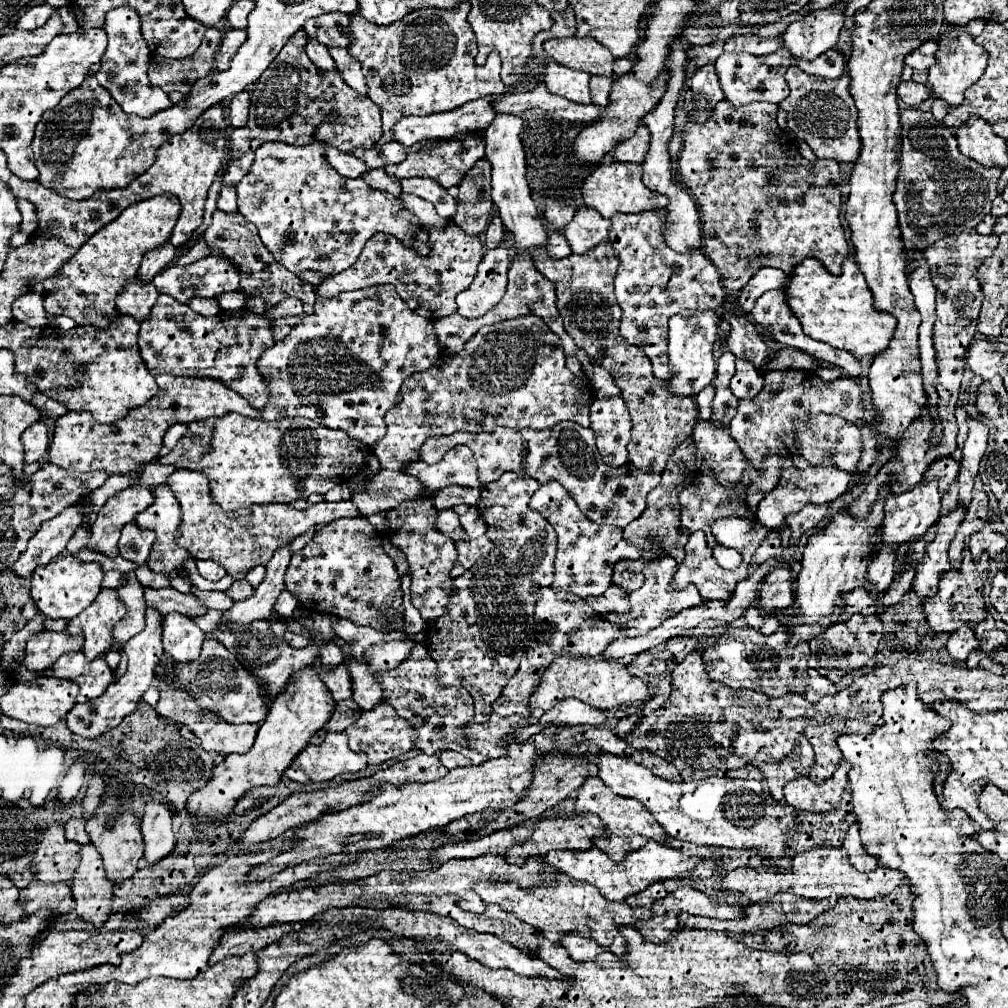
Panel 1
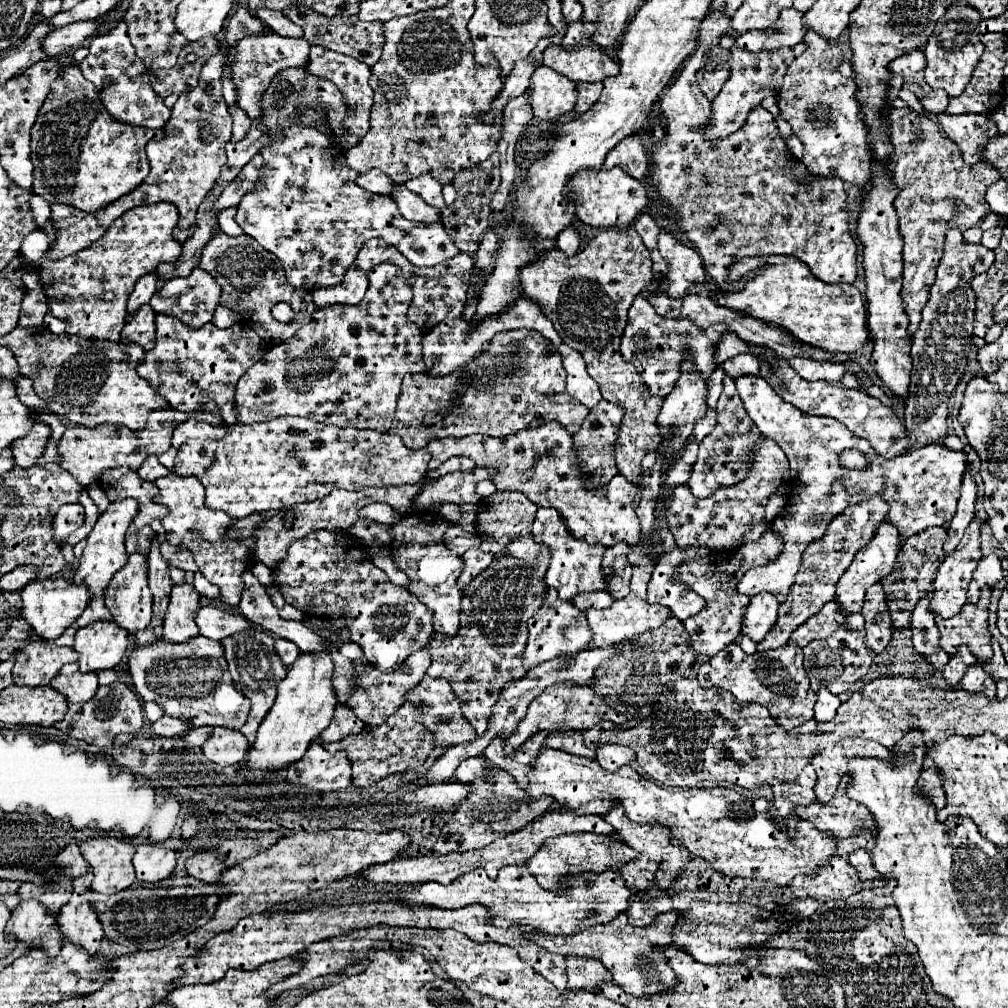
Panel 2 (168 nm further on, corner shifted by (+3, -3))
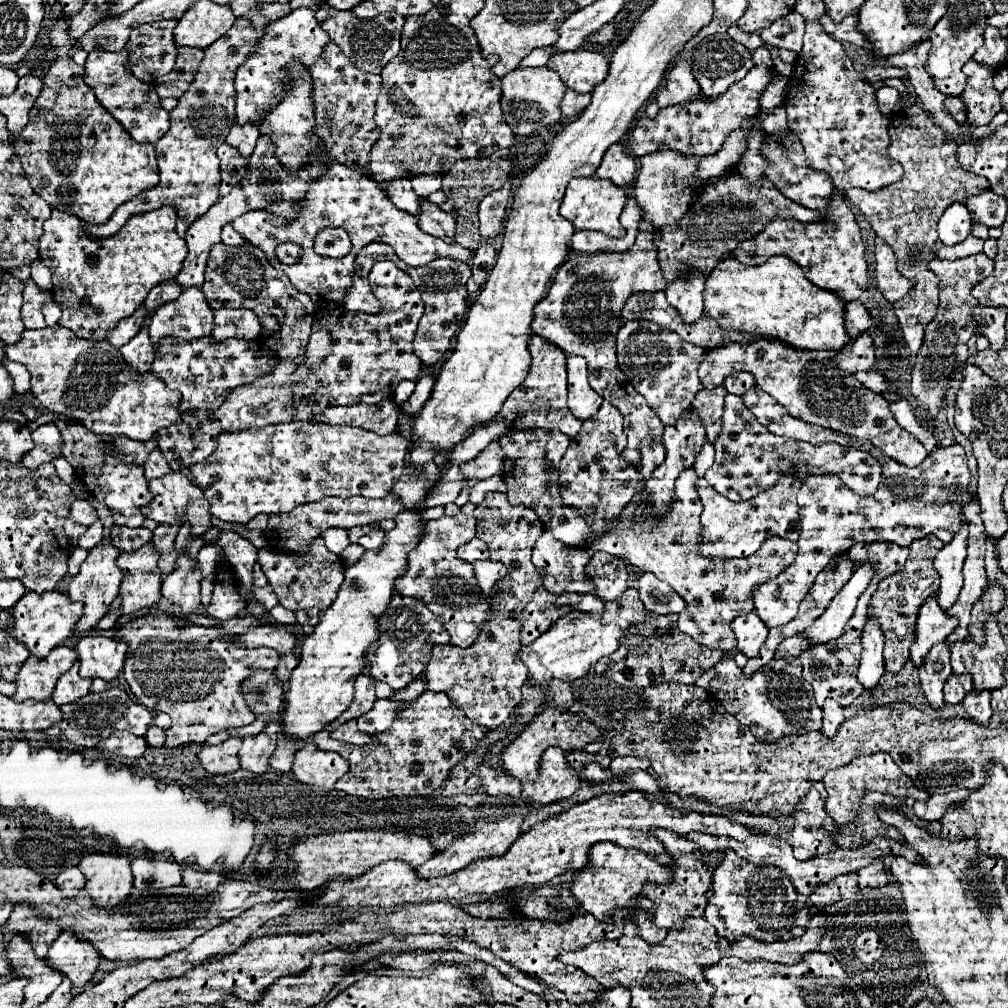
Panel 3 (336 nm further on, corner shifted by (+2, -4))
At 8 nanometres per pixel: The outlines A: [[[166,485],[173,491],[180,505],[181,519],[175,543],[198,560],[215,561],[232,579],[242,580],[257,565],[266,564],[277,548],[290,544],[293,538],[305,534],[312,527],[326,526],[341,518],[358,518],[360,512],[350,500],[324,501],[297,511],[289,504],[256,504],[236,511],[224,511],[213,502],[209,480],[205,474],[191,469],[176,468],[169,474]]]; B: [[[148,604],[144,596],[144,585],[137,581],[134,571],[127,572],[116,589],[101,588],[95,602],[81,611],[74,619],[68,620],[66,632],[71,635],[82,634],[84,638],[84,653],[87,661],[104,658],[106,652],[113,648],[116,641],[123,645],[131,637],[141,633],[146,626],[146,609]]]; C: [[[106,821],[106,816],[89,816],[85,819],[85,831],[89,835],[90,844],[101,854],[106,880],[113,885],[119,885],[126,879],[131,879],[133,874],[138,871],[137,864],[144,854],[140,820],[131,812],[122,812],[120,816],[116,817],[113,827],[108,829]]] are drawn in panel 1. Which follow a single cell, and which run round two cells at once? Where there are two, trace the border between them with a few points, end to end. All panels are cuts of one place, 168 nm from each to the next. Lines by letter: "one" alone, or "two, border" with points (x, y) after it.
A: one
B: two, border (116, 589), (115, 592), (124, 607), (125, 613), (112, 629), (114, 640)
C: one

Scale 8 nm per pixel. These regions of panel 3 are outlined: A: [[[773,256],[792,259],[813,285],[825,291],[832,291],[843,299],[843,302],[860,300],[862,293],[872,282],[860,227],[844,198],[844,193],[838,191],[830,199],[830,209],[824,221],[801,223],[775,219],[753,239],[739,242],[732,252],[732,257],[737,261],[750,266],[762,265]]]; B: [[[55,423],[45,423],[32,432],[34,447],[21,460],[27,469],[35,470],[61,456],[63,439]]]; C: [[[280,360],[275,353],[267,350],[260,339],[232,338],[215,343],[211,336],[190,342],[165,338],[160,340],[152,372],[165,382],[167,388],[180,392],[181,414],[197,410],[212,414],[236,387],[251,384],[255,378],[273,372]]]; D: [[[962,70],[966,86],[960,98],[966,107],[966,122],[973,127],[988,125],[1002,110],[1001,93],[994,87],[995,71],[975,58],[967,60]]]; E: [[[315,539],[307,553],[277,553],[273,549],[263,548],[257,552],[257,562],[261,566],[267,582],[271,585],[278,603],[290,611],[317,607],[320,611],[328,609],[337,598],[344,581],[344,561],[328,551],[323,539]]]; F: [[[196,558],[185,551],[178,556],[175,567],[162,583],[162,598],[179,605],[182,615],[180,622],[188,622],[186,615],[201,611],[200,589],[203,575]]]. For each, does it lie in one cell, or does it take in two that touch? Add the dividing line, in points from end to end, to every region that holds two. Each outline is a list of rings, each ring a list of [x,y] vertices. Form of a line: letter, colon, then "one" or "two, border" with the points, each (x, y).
A: one
B: one
C: one
D: one
E: one
F: one

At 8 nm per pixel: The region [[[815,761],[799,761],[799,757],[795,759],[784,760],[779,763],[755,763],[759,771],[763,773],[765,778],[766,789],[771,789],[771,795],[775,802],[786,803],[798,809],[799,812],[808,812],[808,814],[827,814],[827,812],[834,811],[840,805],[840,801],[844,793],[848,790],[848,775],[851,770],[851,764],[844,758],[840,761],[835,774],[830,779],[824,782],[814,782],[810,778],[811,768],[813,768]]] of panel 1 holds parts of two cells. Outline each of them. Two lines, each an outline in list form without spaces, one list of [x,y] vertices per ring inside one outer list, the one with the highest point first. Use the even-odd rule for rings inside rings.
[[[799,757],[795,759],[784,760],[779,763],[755,763],[759,771],[763,773],[765,778],[766,789],[771,789],[771,795],[775,802],[784,803],[783,789],[786,783],[794,781],[799,776],[810,776],[811,768],[815,761],[799,761]]]
[[[844,758],[835,774],[824,782],[814,782],[810,776],[799,776],[785,784],[784,803],[808,814],[827,814],[840,805],[848,790],[848,775],[851,764]]]

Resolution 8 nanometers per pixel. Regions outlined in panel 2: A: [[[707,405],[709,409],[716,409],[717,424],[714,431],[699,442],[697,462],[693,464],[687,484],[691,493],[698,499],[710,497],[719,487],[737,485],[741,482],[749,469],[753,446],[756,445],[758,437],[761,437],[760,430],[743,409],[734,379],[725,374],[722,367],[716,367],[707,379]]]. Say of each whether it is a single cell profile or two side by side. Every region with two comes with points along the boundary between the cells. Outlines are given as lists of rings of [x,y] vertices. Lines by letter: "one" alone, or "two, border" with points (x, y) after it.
A: two, border (725, 374), (722, 378), (722, 389), (717, 399), (716, 408)

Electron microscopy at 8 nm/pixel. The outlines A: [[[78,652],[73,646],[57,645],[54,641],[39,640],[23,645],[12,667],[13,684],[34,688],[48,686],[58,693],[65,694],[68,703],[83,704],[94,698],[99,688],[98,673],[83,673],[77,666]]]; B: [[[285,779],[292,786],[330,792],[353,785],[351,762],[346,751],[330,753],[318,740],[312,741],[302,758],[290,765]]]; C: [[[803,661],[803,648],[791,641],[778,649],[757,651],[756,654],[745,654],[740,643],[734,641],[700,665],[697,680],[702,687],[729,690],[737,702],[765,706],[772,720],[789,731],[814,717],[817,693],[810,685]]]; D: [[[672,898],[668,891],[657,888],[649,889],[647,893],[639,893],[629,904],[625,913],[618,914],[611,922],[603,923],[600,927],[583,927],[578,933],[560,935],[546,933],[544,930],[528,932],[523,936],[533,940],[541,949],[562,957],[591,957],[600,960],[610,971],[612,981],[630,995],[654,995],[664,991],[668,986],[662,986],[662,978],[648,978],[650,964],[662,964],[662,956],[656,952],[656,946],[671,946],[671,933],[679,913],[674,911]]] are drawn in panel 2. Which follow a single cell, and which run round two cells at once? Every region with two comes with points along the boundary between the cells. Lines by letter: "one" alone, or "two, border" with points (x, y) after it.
A: two, border (76, 663), (66, 663), (51, 678), (50, 684)
B: one
C: one
D: two, border (673, 910), (660, 912), (645, 926), (631, 925), (626, 919), (625, 912)

